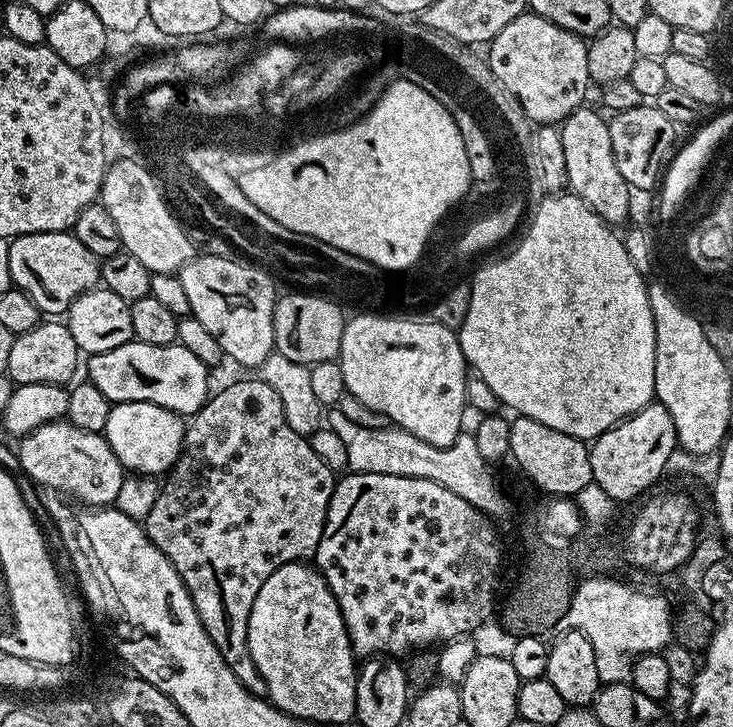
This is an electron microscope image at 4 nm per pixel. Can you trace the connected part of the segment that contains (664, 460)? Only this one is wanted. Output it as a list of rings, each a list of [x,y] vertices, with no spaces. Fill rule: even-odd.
[[[659,402],[647,404],[641,412],[620,421],[591,441],[590,470],[593,481],[606,490],[613,502],[632,500],[639,492],[646,491],[660,475],[665,475],[671,454],[677,448],[674,418],[670,418],[666,406]]]

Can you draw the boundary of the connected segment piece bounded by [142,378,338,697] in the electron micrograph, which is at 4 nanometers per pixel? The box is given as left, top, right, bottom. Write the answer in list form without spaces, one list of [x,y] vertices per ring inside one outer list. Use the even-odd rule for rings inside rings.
[[[255,378],[255,380],[236,380],[233,384],[226,385],[221,392],[213,391],[209,395],[206,403],[197,410],[195,416],[187,421],[184,429],[184,449],[181,450],[179,458],[176,459],[176,463],[172,465],[163,480],[156,493],[154,506],[151,507],[150,514],[142,522],[143,530],[150,538],[150,542],[154,546],[158,546],[158,550],[162,550],[162,554],[166,554],[166,558],[170,558],[174,570],[178,570],[178,574],[198,610],[198,618],[202,618],[202,626],[206,630],[206,634],[210,634],[214,646],[218,648],[222,658],[230,666],[230,670],[234,670],[238,682],[242,682],[242,686],[246,686],[246,690],[250,690],[255,696],[267,697],[266,682],[262,678],[262,674],[258,674],[248,653],[250,610],[254,606],[254,598],[258,598],[258,590],[262,590],[262,582],[266,582],[266,578],[270,578],[270,574],[274,574],[274,570],[278,570],[284,564],[304,562],[315,557],[316,547],[324,533],[326,510],[330,506],[332,492],[338,483],[337,477],[332,468],[326,466],[326,462],[322,462],[322,458],[318,458],[318,454],[314,454],[309,437],[300,436],[287,424],[283,414],[282,399],[278,398],[278,394],[266,381]]]

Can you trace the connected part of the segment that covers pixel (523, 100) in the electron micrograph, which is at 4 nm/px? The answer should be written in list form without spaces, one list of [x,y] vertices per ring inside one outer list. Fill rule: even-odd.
[[[525,10],[521,16],[514,18],[514,22],[498,30],[492,43],[487,45],[486,59],[494,78],[498,78],[499,87],[505,93],[508,91],[520,103],[521,110],[529,116],[527,119],[533,125],[559,125],[585,103],[584,95],[590,85],[588,44],[572,32],[562,30],[562,26],[554,26],[554,22],[542,18],[537,12]]]

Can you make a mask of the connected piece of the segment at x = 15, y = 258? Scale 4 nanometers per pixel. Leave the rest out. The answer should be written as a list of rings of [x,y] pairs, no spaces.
[[[71,231],[35,232],[11,237],[10,278],[30,297],[41,313],[60,318],[84,292],[100,284],[101,257],[94,255]]]

